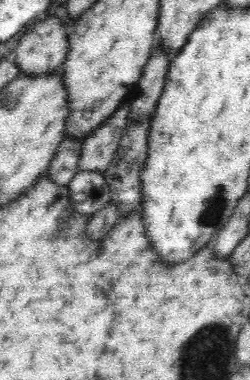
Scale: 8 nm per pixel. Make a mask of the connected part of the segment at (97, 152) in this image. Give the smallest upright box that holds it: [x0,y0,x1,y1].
[78,97,131,174]

